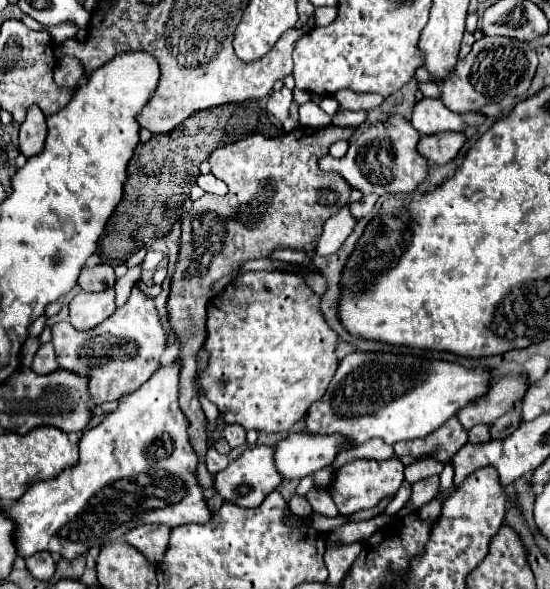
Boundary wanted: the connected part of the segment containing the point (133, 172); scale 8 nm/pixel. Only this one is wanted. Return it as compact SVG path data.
M246 101L192 113L172 133L152 135L150 141L140 143L128 163L128 179L124 183L122 201L114 209L102 237L98 239L100 259L112 267L122 265L128 255L140 247L146 247L150 239L168 235L172 223L180 221L184 201L190 195L190 187L200 175L198 165L206 161L210 153L220 145L250 137L254 133L278 137L284 133L284 127L258 101Z

